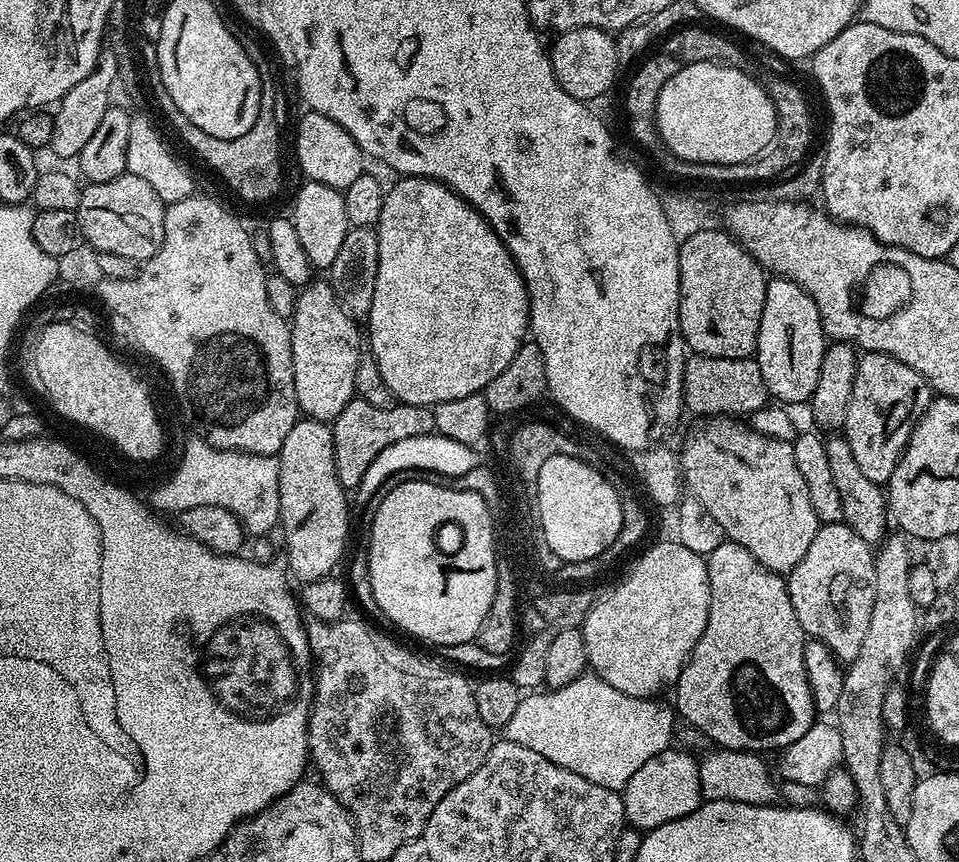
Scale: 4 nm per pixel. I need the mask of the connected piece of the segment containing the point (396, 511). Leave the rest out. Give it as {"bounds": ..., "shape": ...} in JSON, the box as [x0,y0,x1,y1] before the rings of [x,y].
{"bounds":[366,478,496,646],"shape":[[[409,478],[403,482],[404,484],[398,485],[397,488],[389,487],[379,497],[380,505],[377,506],[376,513],[372,516],[372,537],[366,544],[366,551],[374,598],[377,599],[378,606],[382,608],[388,620],[392,619],[398,627],[405,628],[410,635],[417,636],[420,640],[429,640],[437,646],[467,644],[475,641],[478,626],[482,626],[482,618],[486,618],[486,610],[490,610],[490,602],[494,602],[494,590],[496,589],[496,536],[493,532],[491,512],[487,509],[486,502],[476,492],[450,490],[445,487],[432,486],[428,482],[412,481]]]}

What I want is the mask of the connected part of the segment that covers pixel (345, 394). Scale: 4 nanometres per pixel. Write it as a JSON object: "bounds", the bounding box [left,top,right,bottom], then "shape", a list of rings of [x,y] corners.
{"bounds":[290,278,362,422],"shape":[[[324,278],[313,279],[296,293],[296,312],[290,318],[292,330],[292,369],[294,370],[294,394],[301,413],[310,420],[331,422],[356,396],[354,370],[362,355],[362,328],[357,321],[342,310],[331,283]]]}

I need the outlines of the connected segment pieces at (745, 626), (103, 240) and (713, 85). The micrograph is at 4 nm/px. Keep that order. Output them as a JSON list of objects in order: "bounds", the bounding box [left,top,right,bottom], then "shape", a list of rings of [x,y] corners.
[{"bounds":[674,543,818,754],"shape":[[[722,543],[706,556],[710,578],[710,610],[706,630],[684,663],[674,689],[679,719],[697,728],[717,749],[767,754],[783,750],[818,720],[804,665],[805,635],[794,614],[785,577],[772,572],[741,544]]]},{"bounds":[75,174,166,262],"shape":[[[125,174],[110,182],[88,184],[80,193],[80,204],[75,213],[82,226],[82,234],[89,245],[93,244],[96,252],[106,254],[122,254],[122,258],[130,258],[137,262],[149,260],[162,246],[164,241],[164,210],[166,204],[158,194],[150,188],[142,178]]]},{"bounds":[658,64,776,166],"shape":[[[687,64],[678,70],[678,74],[662,86],[662,94],[658,94],[659,143],[665,144],[667,151],[678,160],[709,166],[746,164],[767,153],[776,139],[776,107],[768,97],[767,87],[744,71],[743,67],[731,68],[725,64]]]}]

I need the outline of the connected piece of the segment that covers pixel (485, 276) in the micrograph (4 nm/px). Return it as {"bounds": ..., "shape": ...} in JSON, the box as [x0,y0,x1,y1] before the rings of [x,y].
{"bounds":[366,176,530,406],"shape":[[[406,176],[397,181],[393,188],[389,187],[384,193],[382,218],[378,218],[375,226],[378,238],[378,278],[374,282],[374,302],[370,306],[370,314],[366,317],[366,344],[367,347],[368,344],[372,347],[369,348],[370,355],[378,362],[378,370],[382,370],[386,386],[394,390],[396,399],[401,404],[435,406],[451,399],[483,393],[484,387],[494,382],[494,378],[498,378],[498,374],[502,374],[506,366],[510,366],[510,358],[518,354],[530,332],[528,291],[522,274],[518,270],[516,260],[508,253],[508,248],[500,241],[498,234],[457,192],[425,176]]]}

